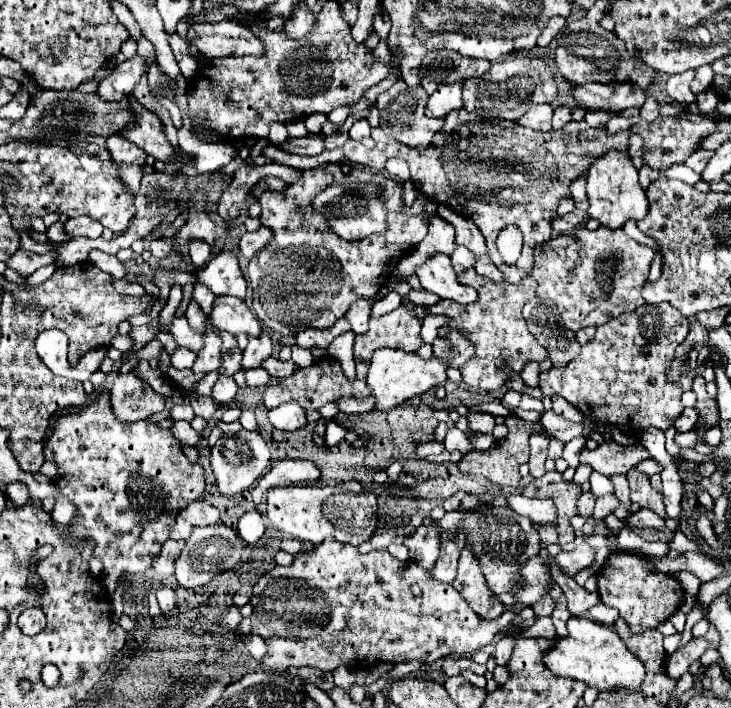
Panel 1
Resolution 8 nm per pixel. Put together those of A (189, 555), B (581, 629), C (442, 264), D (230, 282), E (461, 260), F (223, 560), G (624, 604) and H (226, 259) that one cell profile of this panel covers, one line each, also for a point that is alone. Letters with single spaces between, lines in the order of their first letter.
A F
B
C
D H
E
G

